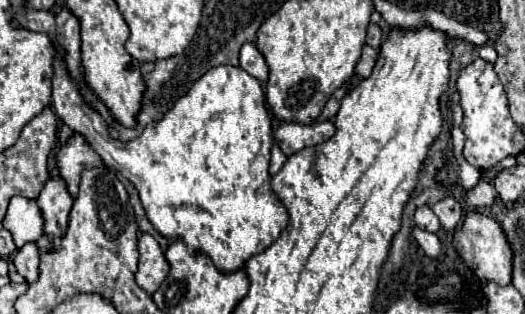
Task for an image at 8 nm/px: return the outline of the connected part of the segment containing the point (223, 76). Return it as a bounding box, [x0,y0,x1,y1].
[52,57,288,273]

